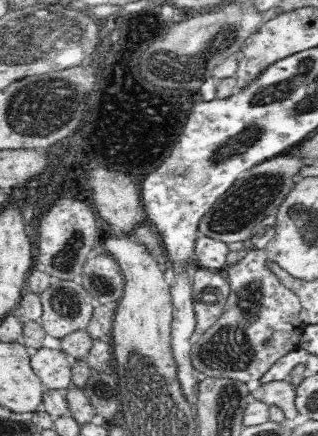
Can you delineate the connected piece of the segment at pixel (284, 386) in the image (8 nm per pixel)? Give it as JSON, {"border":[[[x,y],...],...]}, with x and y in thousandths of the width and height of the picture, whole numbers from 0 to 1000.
{"border":[[[909,869],[871,872],[852,878],[821,878],[814,888],[789,899],[796,915],[818,917],[824,924],[874,929],[896,945],[903,963],[925,963],[937,952],[928,927],[931,885],[909,876]]]}

